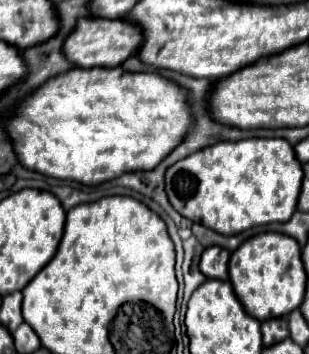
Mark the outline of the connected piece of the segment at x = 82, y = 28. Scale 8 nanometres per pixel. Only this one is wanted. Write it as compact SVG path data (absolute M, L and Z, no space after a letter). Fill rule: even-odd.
M78 18L74 30L64 40L62 52L70 64L80 68L104 66L112 68L122 64L128 56L134 56L142 40L142 32L134 24L126 24L124 20L108 20L108 18Z

